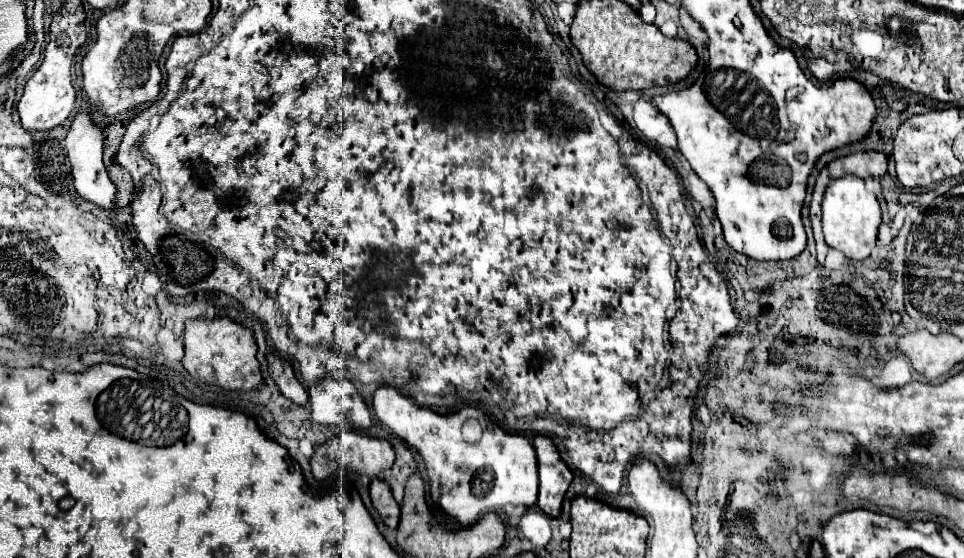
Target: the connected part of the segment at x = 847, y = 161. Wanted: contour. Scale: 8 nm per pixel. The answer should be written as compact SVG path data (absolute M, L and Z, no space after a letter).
M868 150L868 152L856 152L856 154L840 156L822 168L822 172L816 180L816 188L814 188L812 204L810 204L812 230L814 230L814 236L822 248L824 248L824 242L822 242L822 230L820 230L820 202L822 202L822 196L824 196L828 182L832 178L838 178L844 174L856 174L860 178L868 178L868 176L878 178L878 176L886 174L886 162L888 162L888 158L884 154Z

